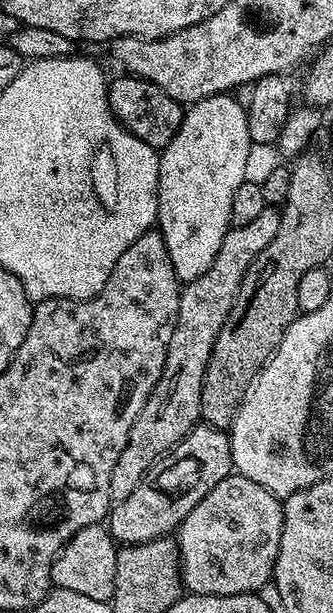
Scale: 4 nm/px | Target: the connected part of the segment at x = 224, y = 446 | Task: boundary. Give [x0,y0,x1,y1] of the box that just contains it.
[108,425,232,545]

